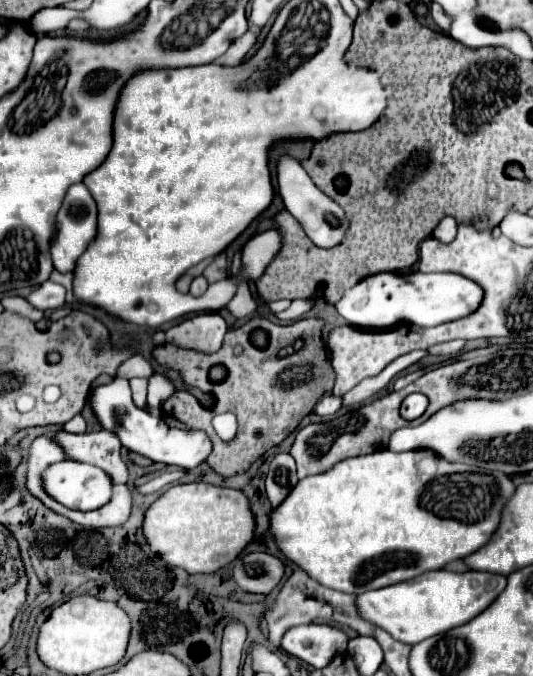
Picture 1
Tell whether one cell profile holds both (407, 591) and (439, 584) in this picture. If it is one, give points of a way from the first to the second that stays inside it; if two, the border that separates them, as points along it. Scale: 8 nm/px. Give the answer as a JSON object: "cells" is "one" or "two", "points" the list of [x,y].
{"cells":"one","points":[[423,585]]}

